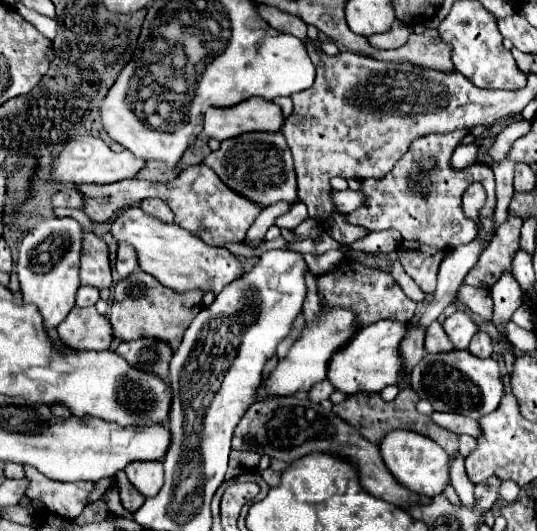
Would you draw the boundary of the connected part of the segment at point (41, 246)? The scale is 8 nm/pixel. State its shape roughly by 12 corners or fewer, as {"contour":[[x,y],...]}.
{"contour":[[74,218],[36,224],[20,244],[22,300],[46,330],[74,306]]}

